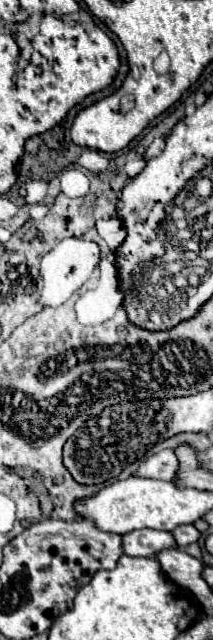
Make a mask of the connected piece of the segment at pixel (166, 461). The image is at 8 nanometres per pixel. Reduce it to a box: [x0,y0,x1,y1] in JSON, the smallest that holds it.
[134,449,178,481]

